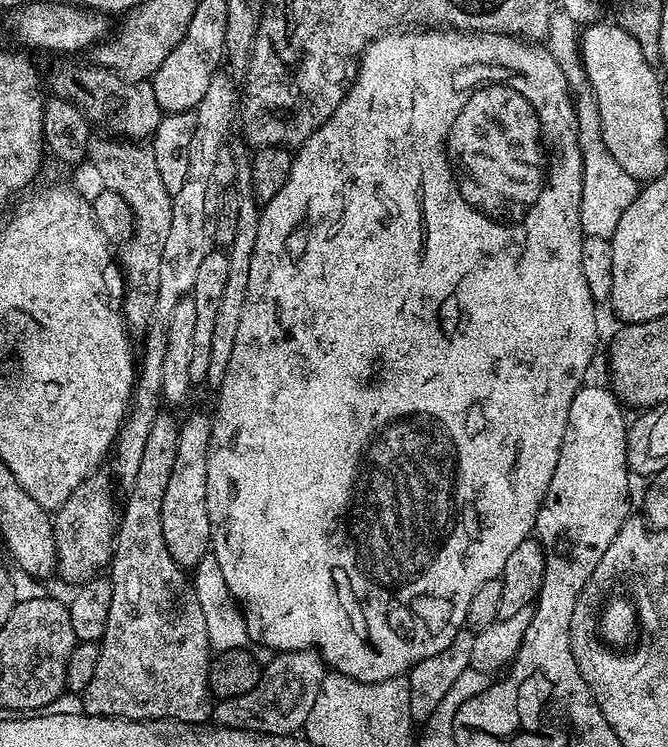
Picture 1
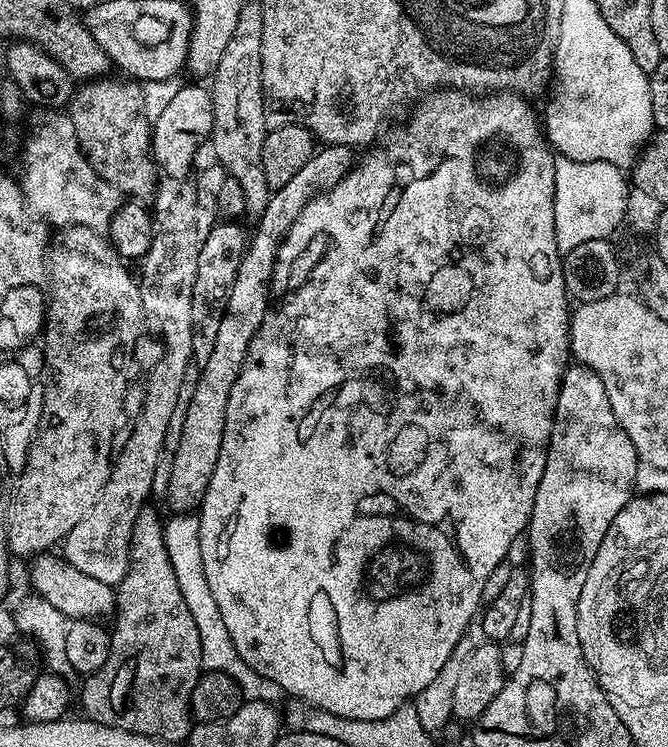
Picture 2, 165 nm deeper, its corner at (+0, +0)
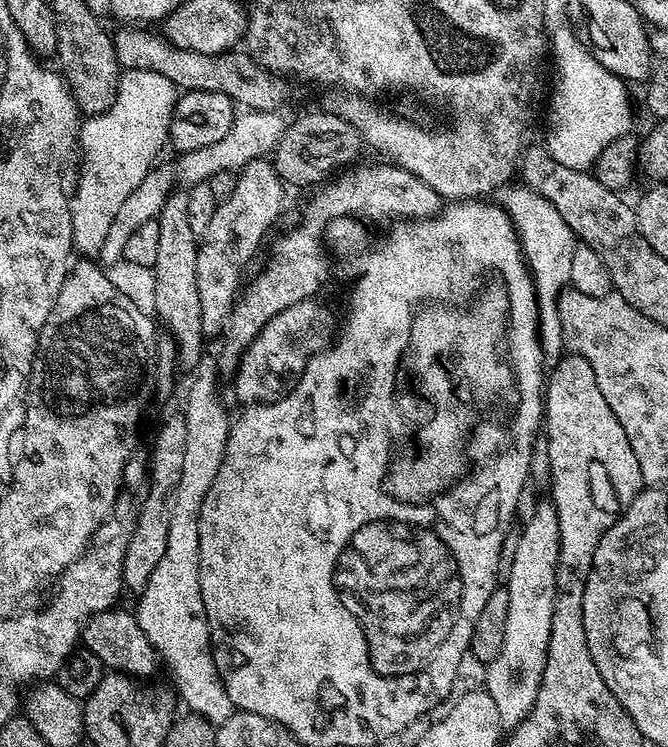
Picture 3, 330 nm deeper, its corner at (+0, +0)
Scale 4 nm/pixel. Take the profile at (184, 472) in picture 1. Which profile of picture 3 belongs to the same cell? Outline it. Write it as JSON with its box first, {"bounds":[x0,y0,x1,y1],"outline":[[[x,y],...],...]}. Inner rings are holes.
{"bounds":[218,163,441,374],"outline":[[[380,163],[384,164],[368,164],[365,168],[353,167],[337,175],[331,183],[321,187],[317,191],[321,192],[309,202],[308,209],[304,212],[304,224],[290,229],[285,236],[277,238],[276,245],[273,246],[272,253],[264,264],[264,269],[249,284],[247,281],[246,287],[232,305],[226,335],[223,337],[224,357],[221,355],[218,360],[219,367],[223,371],[225,368],[228,374],[235,373],[236,365],[248,343],[260,333],[266,322],[270,322],[270,318],[274,318],[274,314],[315,297],[316,291],[327,282],[328,260],[324,257],[324,252],[326,253],[324,239],[331,220],[355,214],[360,218],[369,216],[372,220],[403,222],[425,220],[440,211],[441,198],[433,188],[426,186],[426,182],[422,182],[396,163]]]}

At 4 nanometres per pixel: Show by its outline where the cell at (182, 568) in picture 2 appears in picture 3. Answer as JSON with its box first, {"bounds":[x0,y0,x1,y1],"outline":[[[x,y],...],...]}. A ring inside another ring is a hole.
{"bounds":[134,354,233,726],"outline":[[[205,354],[200,357],[195,368],[191,369],[192,389],[188,392],[188,401],[184,404],[182,415],[186,422],[186,454],[182,454],[182,478],[178,482],[174,493],[174,499],[170,507],[170,538],[166,546],[166,554],[154,566],[154,574],[146,582],[146,586],[139,593],[140,605],[134,608],[134,615],[138,626],[146,630],[146,638],[156,647],[156,655],[168,667],[172,675],[170,681],[175,695],[179,697],[189,713],[196,713],[215,726],[226,722],[233,714],[233,706],[230,694],[224,689],[222,678],[216,669],[216,663],[212,657],[212,627],[208,625],[208,615],[202,602],[202,590],[200,589],[200,539],[198,538],[198,518],[200,507],[214,482],[218,478],[218,470],[222,466],[222,458],[226,454],[226,442],[230,427],[230,415],[224,409],[220,396],[216,393],[216,372],[218,373],[218,360],[214,355]]]}

